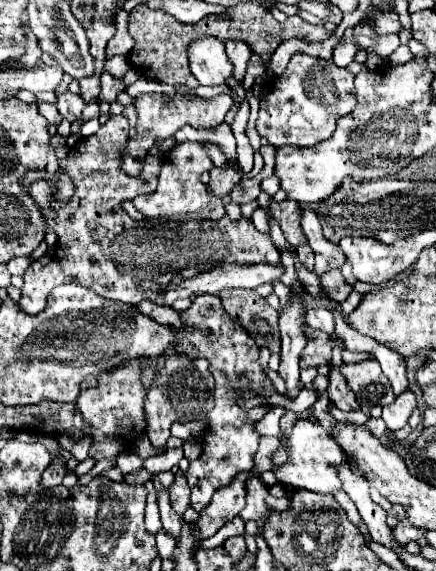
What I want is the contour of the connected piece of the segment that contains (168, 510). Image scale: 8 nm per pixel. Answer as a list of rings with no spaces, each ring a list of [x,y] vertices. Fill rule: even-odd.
[[[164,490],[164,492],[158,492],[157,497],[158,506],[160,506],[160,520],[162,520],[162,526],[164,526],[164,530],[172,532],[172,534],[178,538],[178,536],[180,536],[180,528],[182,528],[186,522],[184,522],[184,518],[182,518],[180,514],[176,514],[176,512],[172,510],[170,500],[161,500],[160,494],[162,494],[162,498],[164,498],[164,496],[168,498],[168,492],[166,492],[166,490]]]

